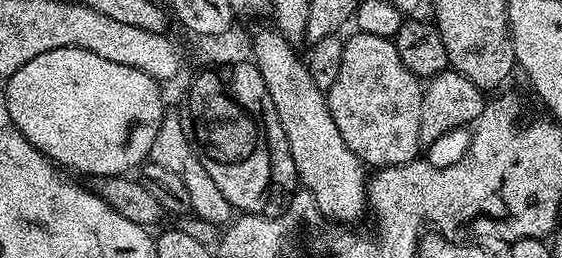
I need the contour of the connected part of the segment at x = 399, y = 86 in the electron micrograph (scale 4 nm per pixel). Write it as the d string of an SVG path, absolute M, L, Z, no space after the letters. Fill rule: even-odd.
M353 33L345 39L339 78L327 98L343 141L347 141L362 163L380 169L411 163L420 156L417 154L423 150L419 133L422 90L422 80L403 65L392 38Z

